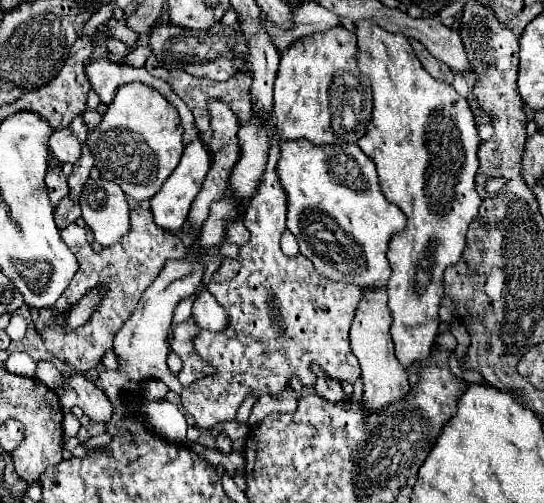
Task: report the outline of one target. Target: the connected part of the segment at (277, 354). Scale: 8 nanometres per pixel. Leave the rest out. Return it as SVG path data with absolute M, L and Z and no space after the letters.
M270 136L268 148L268 164L262 174L262 182L258 184L258 192L248 204L244 224L250 230L250 242L240 246L236 258L224 258L220 268L214 272L208 290L214 294L218 304L228 312L228 326L220 332L206 332L200 330L194 338L196 354L216 368L216 376L206 376L192 382L182 392L182 406L192 414L200 428L210 430L218 422L230 422L236 418L236 410L248 398L260 398L264 394L276 396L284 392L292 376L298 376L304 386L316 384L316 374L312 366L320 366L326 378L336 382L350 382L356 384L360 380L358 360L350 348L348 330L356 316L356 308L364 296L364 290L354 284L334 284L318 276L312 262L302 256L286 256L280 250L280 238L286 230L286 212L288 212L288 196L278 178L278 160L280 160L280 140L278 136Z

